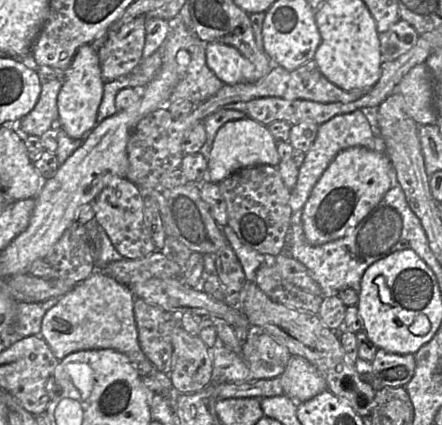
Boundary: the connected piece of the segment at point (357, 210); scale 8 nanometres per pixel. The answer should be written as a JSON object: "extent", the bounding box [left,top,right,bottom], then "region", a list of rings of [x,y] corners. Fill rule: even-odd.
{"extent":[302,147,395,245],"region":[[[351,147],[339,152],[312,189],[302,222],[307,241],[321,245],[345,236],[383,199],[395,182],[395,170],[385,152]]]}

